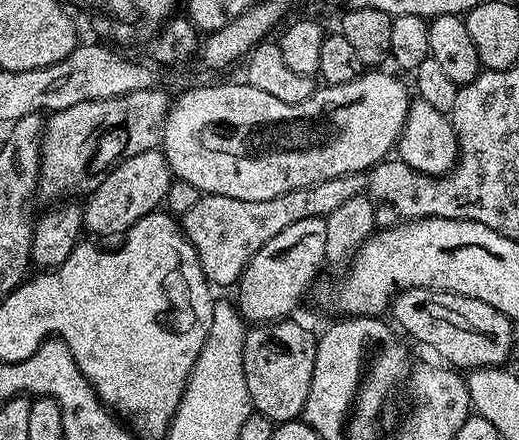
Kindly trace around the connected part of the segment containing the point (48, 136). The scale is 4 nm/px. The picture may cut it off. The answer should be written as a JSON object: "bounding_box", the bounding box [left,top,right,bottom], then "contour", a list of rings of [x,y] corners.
{"bounding_box":[36,88,172,200],"contour":[[[151,88],[146,90],[140,90],[140,91],[132,91],[128,92],[124,95],[118,95],[118,96],[112,96],[111,98],[106,99],[94,99],[94,100],[84,100],[84,104],[72,104],[70,108],[64,108],[63,110],[56,110],[53,111],[45,119],[44,122],[44,129],[42,132],[42,163],[40,164],[40,168],[38,169],[38,189],[36,191],[37,197],[39,199],[41,198],[54,198],[50,200],[66,200],[69,199],[71,196],[78,196],[74,194],[82,194],[81,196],[89,195],[90,191],[97,188],[98,185],[101,184],[103,180],[103,175],[101,173],[99,174],[89,174],[86,169],[90,166],[90,161],[94,158],[94,153],[98,150],[98,145],[102,142],[102,137],[105,136],[105,134],[110,134],[113,132],[113,130],[118,130],[118,134],[122,138],[130,138],[126,142],[126,151],[125,153],[127,155],[132,154],[139,154],[140,152],[144,152],[145,150],[152,150],[155,149],[159,145],[160,139],[162,137],[162,126],[166,122],[166,111],[170,109],[172,105],[172,98],[171,95],[166,95],[164,91],[158,90],[158,88]]]}

